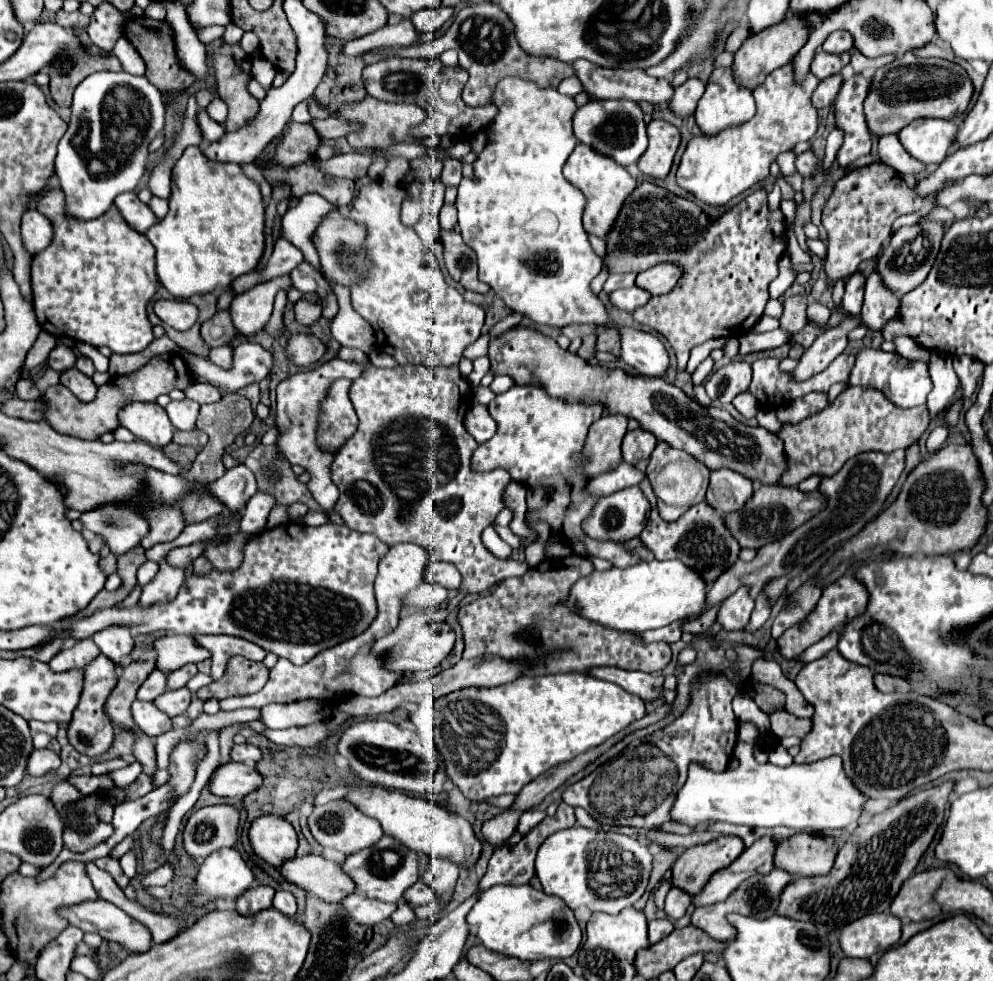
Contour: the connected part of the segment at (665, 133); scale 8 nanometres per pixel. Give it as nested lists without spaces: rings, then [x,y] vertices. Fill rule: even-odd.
[[[652,120],[648,124],[648,138],[650,144],[638,160],[638,170],[652,178],[666,178],[680,146],[680,130],[664,120]]]

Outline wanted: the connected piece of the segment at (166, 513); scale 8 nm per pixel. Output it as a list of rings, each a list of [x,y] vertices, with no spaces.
[[[152,506],[152,510],[146,510],[146,518],[150,522],[150,534],[142,540],[144,548],[150,548],[158,542],[170,542],[184,528],[184,520],[178,506],[168,506],[168,508]]]

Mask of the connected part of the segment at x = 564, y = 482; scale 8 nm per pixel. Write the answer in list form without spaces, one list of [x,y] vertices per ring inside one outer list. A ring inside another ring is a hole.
[[[512,386],[508,392],[497,395],[490,402],[488,411],[496,420],[497,432],[474,451],[472,468],[476,472],[488,472],[496,466],[502,466],[510,472],[512,480],[520,484],[542,484],[548,494],[548,504],[542,510],[530,514],[530,520],[546,520],[552,528],[558,530],[564,542],[570,542],[574,538],[584,540],[590,554],[610,560],[618,568],[638,564],[640,560],[628,550],[624,550],[622,544],[592,540],[584,536],[580,528],[580,522],[590,514],[596,498],[586,494],[584,486],[588,478],[576,472],[572,454],[582,450],[590,424],[602,416],[602,406],[566,404],[548,396],[544,390],[540,390],[540,386]],[[574,490],[578,490],[578,496],[572,496]]]

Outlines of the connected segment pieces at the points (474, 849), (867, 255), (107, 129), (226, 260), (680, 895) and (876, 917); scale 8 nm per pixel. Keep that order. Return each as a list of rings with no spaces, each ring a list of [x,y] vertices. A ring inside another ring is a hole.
[[[348,786],[350,792],[344,796],[346,802],[354,804],[362,814],[378,820],[382,824],[384,834],[396,838],[404,846],[408,846],[414,852],[424,852],[430,858],[448,858],[452,862],[458,862],[460,866],[472,866],[482,850],[480,840],[474,836],[472,826],[468,820],[458,816],[456,812],[450,812],[436,802],[406,796],[398,790],[388,790],[382,786]]]
[[[882,162],[856,168],[840,178],[822,214],[822,224],[828,232],[828,256],[824,266],[828,284],[834,286],[838,280],[850,278],[860,262],[874,258],[880,244],[890,238],[892,222],[916,210],[916,198],[918,196],[904,184],[900,174]]]
[[[124,70],[120,72],[94,72],[86,80],[82,80],[74,92],[74,100],[70,106],[70,122],[68,130],[58,144],[56,156],[56,174],[60,178],[60,186],[66,194],[66,210],[74,218],[98,218],[102,216],[114,202],[114,198],[122,192],[134,192],[138,182],[146,172],[146,158],[150,142],[164,128],[164,98],[162,92],[146,78],[134,76]]]
[[[188,146],[172,168],[172,196],[168,214],[154,224],[146,238],[156,246],[156,274],[176,298],[208,294],[228,288],[238,276],[254,270],[264,252],[264,204],[256,182],[244,176],[238,164],[220,164],[204,158],[198,146]]]
[[[672,884],[670,892],[666,896],[666,902],[664,902],[664,912],[670,918],[682,918],[686,914],[688,906],[690,906],[690,894]]]
[[[888,912],[866,914],[840,930],[840,948],[848,958],[870,958],[900,940],[900,920]]]

